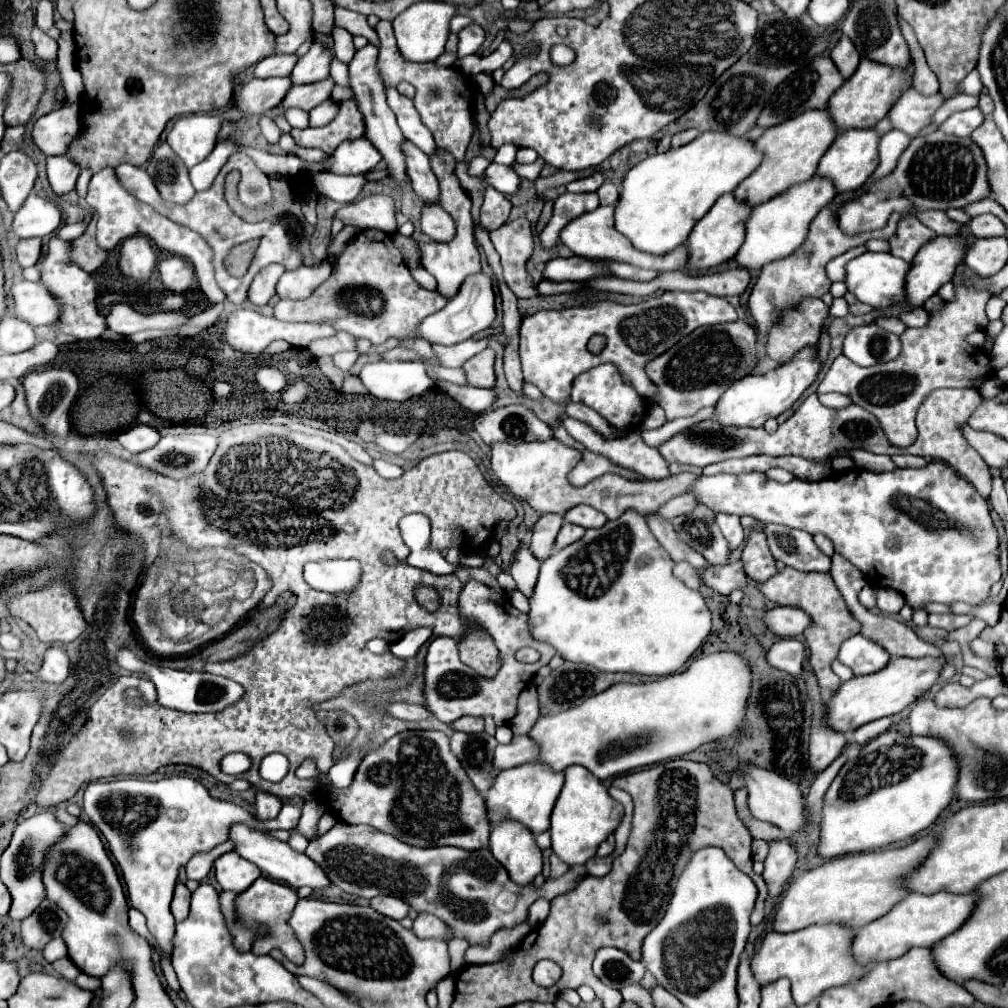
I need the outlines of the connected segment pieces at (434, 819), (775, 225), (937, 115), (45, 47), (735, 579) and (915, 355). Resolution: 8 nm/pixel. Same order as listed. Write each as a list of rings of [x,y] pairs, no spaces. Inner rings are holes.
[[[404,730],[386,740],[376,750],[368,752],[358,768],[352,784],[342,790],[334,790],[328,776],[318,772],[312,759],[304,761],[295,772],[304,780],[320,780],[324,804],[334,804],[334,812],[346,824],[368,824],[384,834],[392,834],[398,840],[412,846],[462,846],[464,850],[488,848],[490,824],[486,818],[484,798],[472,786],[468,774],[460,766],[458,758],[450,752],[448,736],[438,730]]]
[[[810,178],[802,184],[788,188],[784,194],[778,194],[776,198],[752,208],[746,220],[744,244],[734,256],[736,264],[746,270],[762,270],[766,264],[794,254],[800,248],[800,244],[806,240],[810,222],[826,204],[834,200],[834,196],[836,196],[836,188],[832,186],[832,182]]]
[[[965,94],[958,95],[959,96],[945,101],[941,105],[941,107],[934,113],[932,123],[940,125],[952,114],[978,106],[979,96]]]
[[[34,28],[34,30],[32,30],[32,42],[34,42],[36,58],[38,58],[42,64],[56,60],[56,50],[58,50],[56,40],[52,40],[50,36],[46,36],[42,30]]]
[[[742,562],[724,564],[724,566],[706,566],[702,570],[702,584],[716,590],[718,594],[728,596],[734,588],[742,588],[744,584],[754,584],[744,576]]]
[[[966,268],[964,282],[954,284],[954,300],[944,302],[938,312],[930,314],[930,320],[924,328],[906,328],[900,334],[902,354],[886,364],[876,364],[870,368],[856,366],[844,354],[840,354],[824,380],[818,386],[818,392],[840,392],[846,394],[854,404],[876,414],[880,426],[892,446],[906,448],[916,440],[914,416],[920,402],[936,388],[978,388],[974,382],[980,378],[980,384],[992,374],[990,356],[986,352],[972,348],[966,342],[966,336],[978,328],[986,328],[988,318],[984,306],[990,300],[986,288],[974,288],[966,280],[980,280],[980,276]]]

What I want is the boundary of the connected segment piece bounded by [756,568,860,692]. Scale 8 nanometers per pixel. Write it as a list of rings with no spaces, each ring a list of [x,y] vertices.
[[[782,568],[768,582],[756,584],[756,586],[772,602],[802,608],[804,612],[808,612],[812,616],[814,624],[804,632],[806,646],[810,650],[810,666],[812,666],[812,670],[818,678],[820,688],[824,688],[826,692],[834,692],[840,686],[840,678],[832,672],[830,664],[836,658],[836,654],[840,650],[840,644],[846,638],[860,632],[860,624],[852,618],[852,614],[844,606],[844,600],[840,598],[840,592],[836,590],[836,586],[832,582],[832,576],[824,574],[824,572],[798,572],[798,570],[792,570],[792,568]]]

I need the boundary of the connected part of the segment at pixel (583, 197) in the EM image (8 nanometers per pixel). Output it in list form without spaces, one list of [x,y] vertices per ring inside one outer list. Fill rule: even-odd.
[[[564,192],[556,198],[554,202],[554,214],[552,220],[548,222],[548,226],[540,232],[540,240],[542,246],[546,250],[550,250],[556,242],[558,242],[558,234],[560,230],[574,220],[576,216],[590,212],[598,206],[598,194],[596,192],[588,192],[588,194],[572,194],[572,192]]]

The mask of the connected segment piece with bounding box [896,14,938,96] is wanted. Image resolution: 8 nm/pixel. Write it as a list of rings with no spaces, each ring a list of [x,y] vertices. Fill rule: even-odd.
[[[896,14],[898,22],[900,22],[900,30],[902,30],[902,36],[906,38],[908,46],[910,46],[910,52],[912,52],[912,60],[914,60],[914,88],[922,94],[922,96],[932,96],[938,92],[938,78],[936,74],[928,68],[926,64],[926,58],[924,58],[924,52],[914,36],[914,32],[910,30],[910,26]]]

